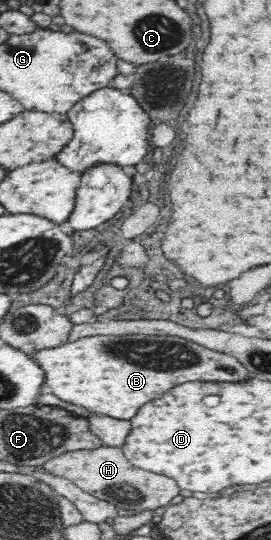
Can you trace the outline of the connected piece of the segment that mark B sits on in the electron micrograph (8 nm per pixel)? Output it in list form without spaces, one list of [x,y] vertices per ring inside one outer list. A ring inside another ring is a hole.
[[[146,333],[86,336],[56,348],[28,352],[44,371],[43,386],[58,400],[96,415],[130,420],[140,406],[174,385],[190,381],[244,380],[250,377],[241,359],[186,342],[178,336]]]

